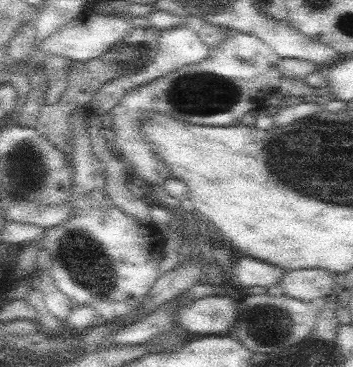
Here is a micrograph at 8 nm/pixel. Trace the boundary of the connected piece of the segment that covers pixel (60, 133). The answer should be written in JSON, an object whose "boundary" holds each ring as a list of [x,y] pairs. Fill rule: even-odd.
{"boundary":[[[134,27],[122,41],[118,41],[110,51],[106,51],[104,55],[84,61],[84,63],[70,63],[68,67],[68,83],[66,89],[62,91],[60,99],[54,105],[44,105],[40,109],[40,115],[36,119],[36,133],[42,135],[44,139],[48,139],[48,143],[56,149],[60,149],[66,157],[64,163],[70,169],[72,177],[74,177],[74,125],[72,125],[72,117],[76,111],[86,111],[90,113],[90,105],[96,99],[98,91],[102,87],[106,87],[108,83],[112,83],[114,79],[122,79],[126,75],[136,75],[140,73],[158,53],[158,29],[152,27]]]}

